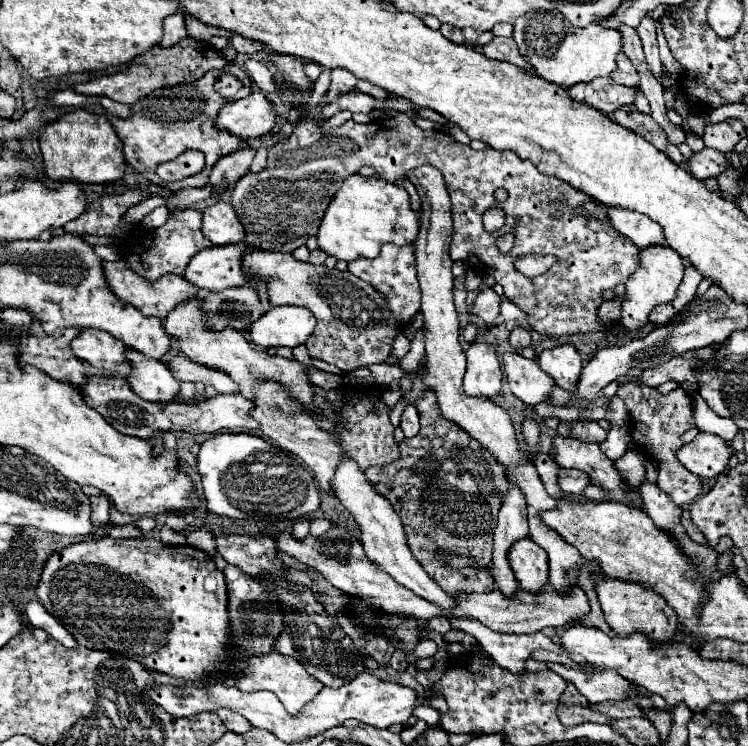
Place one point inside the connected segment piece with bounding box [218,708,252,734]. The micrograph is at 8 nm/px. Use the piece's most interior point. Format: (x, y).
(233, 721)

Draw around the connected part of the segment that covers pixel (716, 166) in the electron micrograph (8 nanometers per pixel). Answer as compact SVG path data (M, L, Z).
M704 148L702 152L694 154L692 160L690 160L692 176L698 178L698 180L716 178L728 168L732 168L730 160L726 160L726 156L722 152L712 152L710 148Z

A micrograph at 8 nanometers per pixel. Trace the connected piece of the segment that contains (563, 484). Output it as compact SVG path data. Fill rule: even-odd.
M558 470L558 486L560 486L560 490L564 490L564 492L574 492L574 494L578 494L578 492L582 492L586 486L590 484L590 480L588 480L588 476L584 476L584 472L580 472L580 470Z

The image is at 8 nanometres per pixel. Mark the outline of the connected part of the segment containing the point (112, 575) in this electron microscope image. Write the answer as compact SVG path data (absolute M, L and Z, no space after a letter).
M110 536L104 538L96 538L96 540L84 540L72 546L66 546L58 552L54 552L42 570L40 582L36 586L36 596L42 602L42 606L54 616L58 618L64 628L76 638L76 642L84 648L92 648L92 650L104 650L104 652L112 652L112 654L120 654L124 658L136 660L140 664L144 664L148 670L154 672L164 672L170 674L174 678L182 678L186 682L196 682L202 680L204 676L212 674L214 670L224 672L230 660L230 646L228 646L228 608L226 608L226 580L224 574L214 566L212 556L208 556L202 550L196 550L188 544L164 544L160 540L154 538L138 538L138 540L116 540Z

